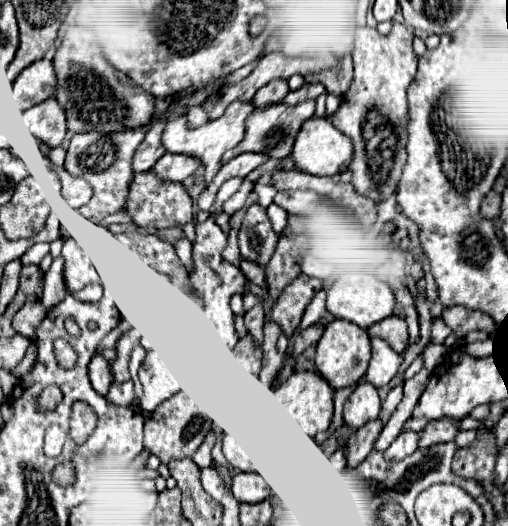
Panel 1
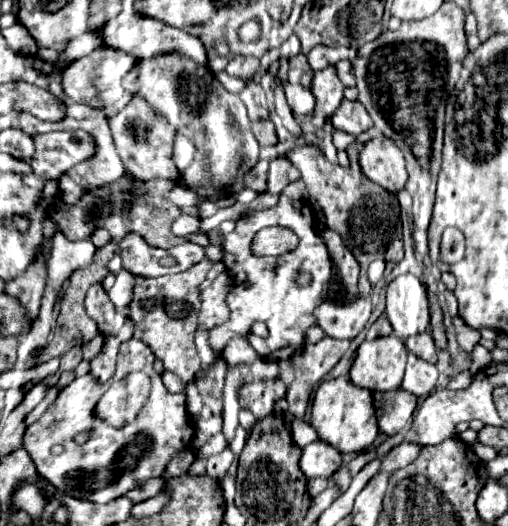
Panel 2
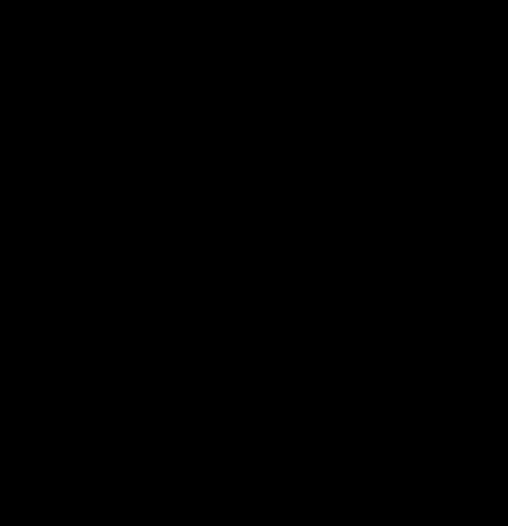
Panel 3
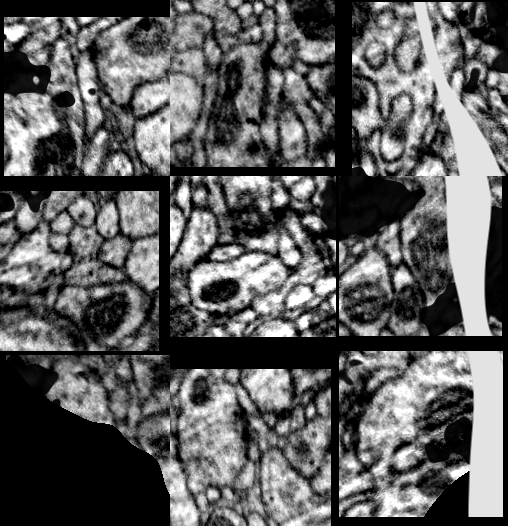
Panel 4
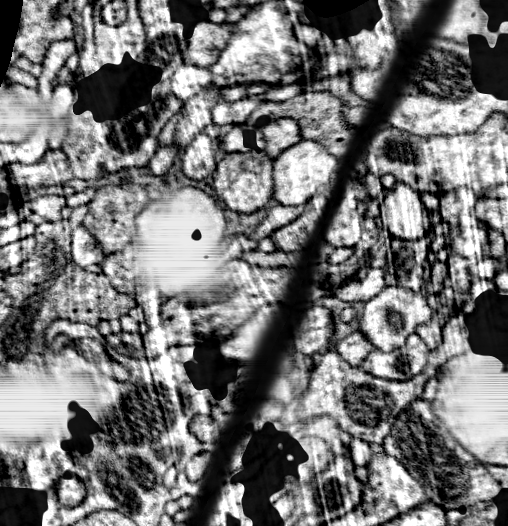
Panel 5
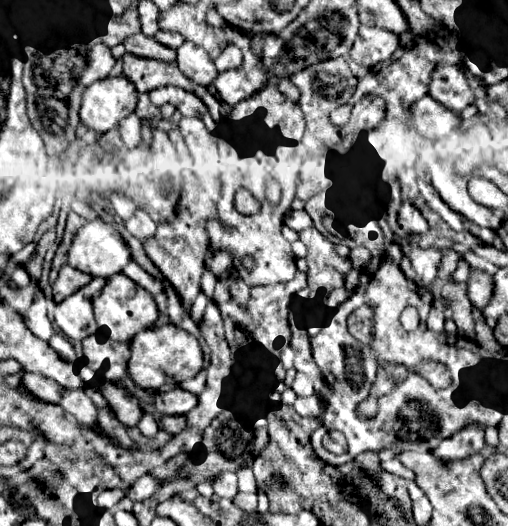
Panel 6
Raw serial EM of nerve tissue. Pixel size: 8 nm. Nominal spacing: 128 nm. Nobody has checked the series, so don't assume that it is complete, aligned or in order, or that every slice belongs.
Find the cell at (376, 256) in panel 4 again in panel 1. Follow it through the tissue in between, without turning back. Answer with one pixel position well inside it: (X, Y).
(217, 137)

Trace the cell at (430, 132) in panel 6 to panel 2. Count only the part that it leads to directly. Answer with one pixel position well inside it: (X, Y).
(56, 151)

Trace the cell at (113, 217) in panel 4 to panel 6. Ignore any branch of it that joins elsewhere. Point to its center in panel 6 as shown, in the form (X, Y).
(74, 317)

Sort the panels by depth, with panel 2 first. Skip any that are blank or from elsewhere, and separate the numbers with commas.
2, 6, 1, 5, 4

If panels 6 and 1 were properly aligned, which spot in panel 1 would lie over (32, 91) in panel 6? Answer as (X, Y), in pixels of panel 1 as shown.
(408, 143)

